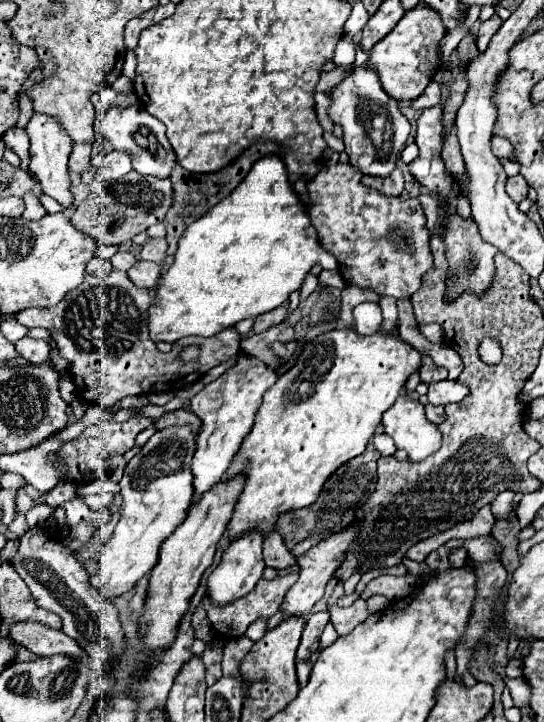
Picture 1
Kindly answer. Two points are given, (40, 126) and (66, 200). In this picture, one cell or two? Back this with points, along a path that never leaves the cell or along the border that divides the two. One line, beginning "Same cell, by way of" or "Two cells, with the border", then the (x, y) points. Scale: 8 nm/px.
Same cell, by way of (52, 160)

